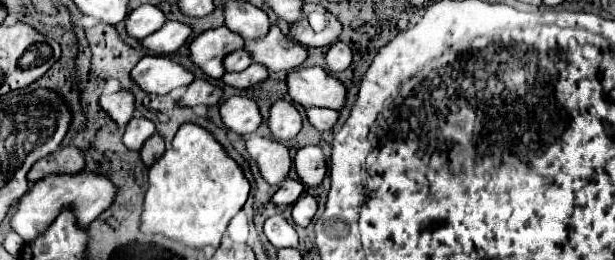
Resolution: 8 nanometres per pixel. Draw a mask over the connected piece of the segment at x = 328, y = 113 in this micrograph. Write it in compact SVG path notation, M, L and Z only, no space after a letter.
M309 107L307 109L307 119L317 131L329 131L335 121L337 121L337 111L333 109L321 109L321 107Z

